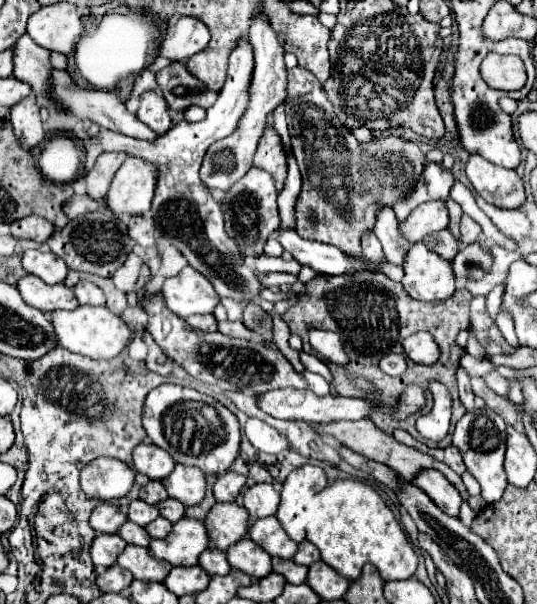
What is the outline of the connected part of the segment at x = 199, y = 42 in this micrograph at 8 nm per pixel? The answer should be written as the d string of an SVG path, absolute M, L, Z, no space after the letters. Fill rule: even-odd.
M180 17L176 25L170 25L164 33L158 55L168 61L186 61L200 53L210 41L206 25L194 17Z

